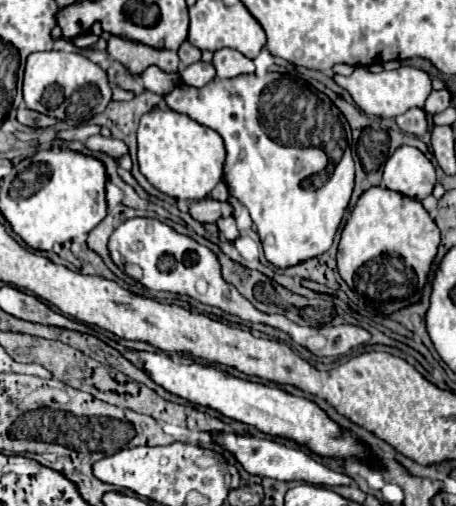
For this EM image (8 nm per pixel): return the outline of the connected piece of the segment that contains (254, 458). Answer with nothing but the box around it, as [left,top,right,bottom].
[210,432,352,486]

